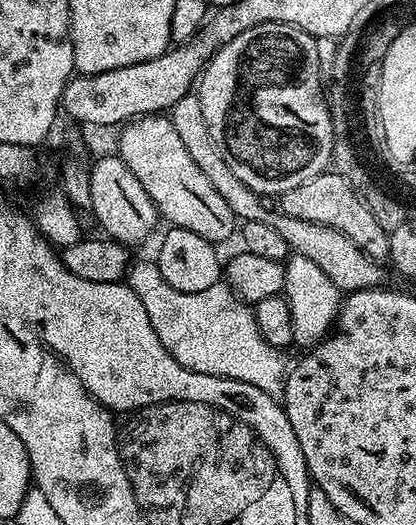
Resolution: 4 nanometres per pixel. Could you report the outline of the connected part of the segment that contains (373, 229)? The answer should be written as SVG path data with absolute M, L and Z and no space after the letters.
M324 172L313 176L305 180L305 184L297 184L297 188L289 188L278 202L280 206L278 209L282 213L297 216L297 220L334 226L345 236L349 236L349 240L353 240L373 259L387 260L391 257L389 231L381 228L381 224L377 224L373 212L369 212L359 193L337 173Z

